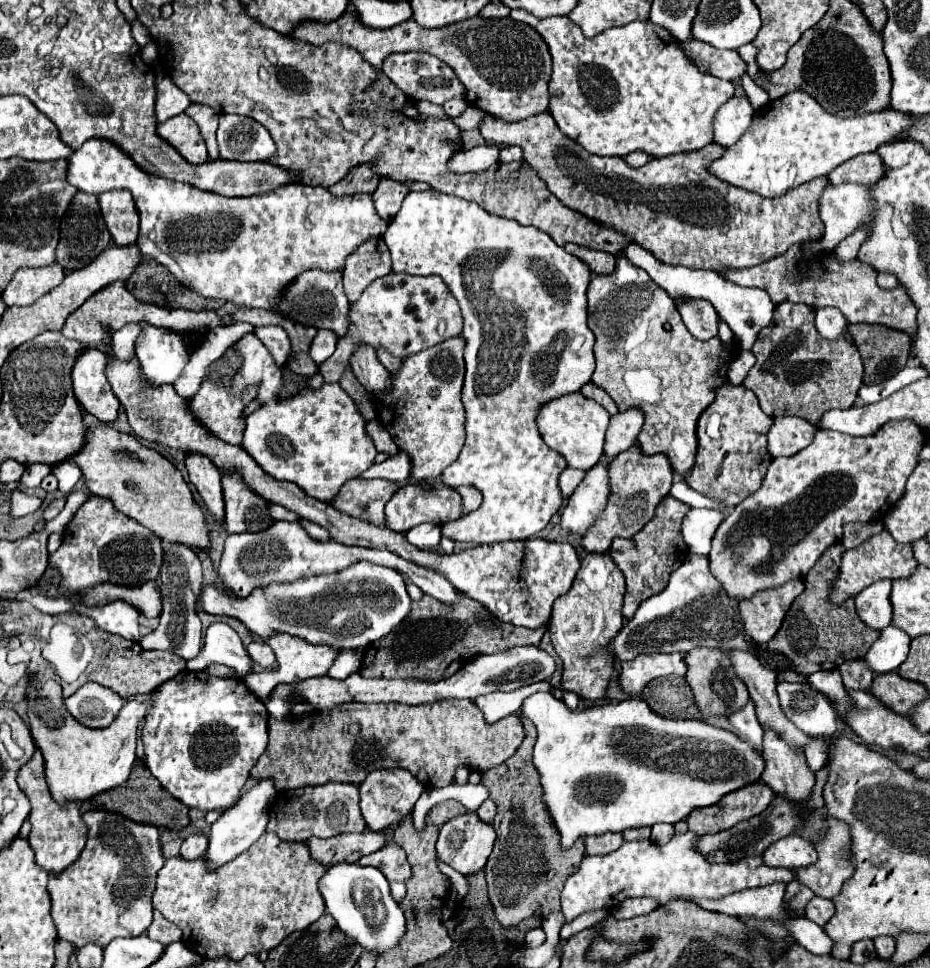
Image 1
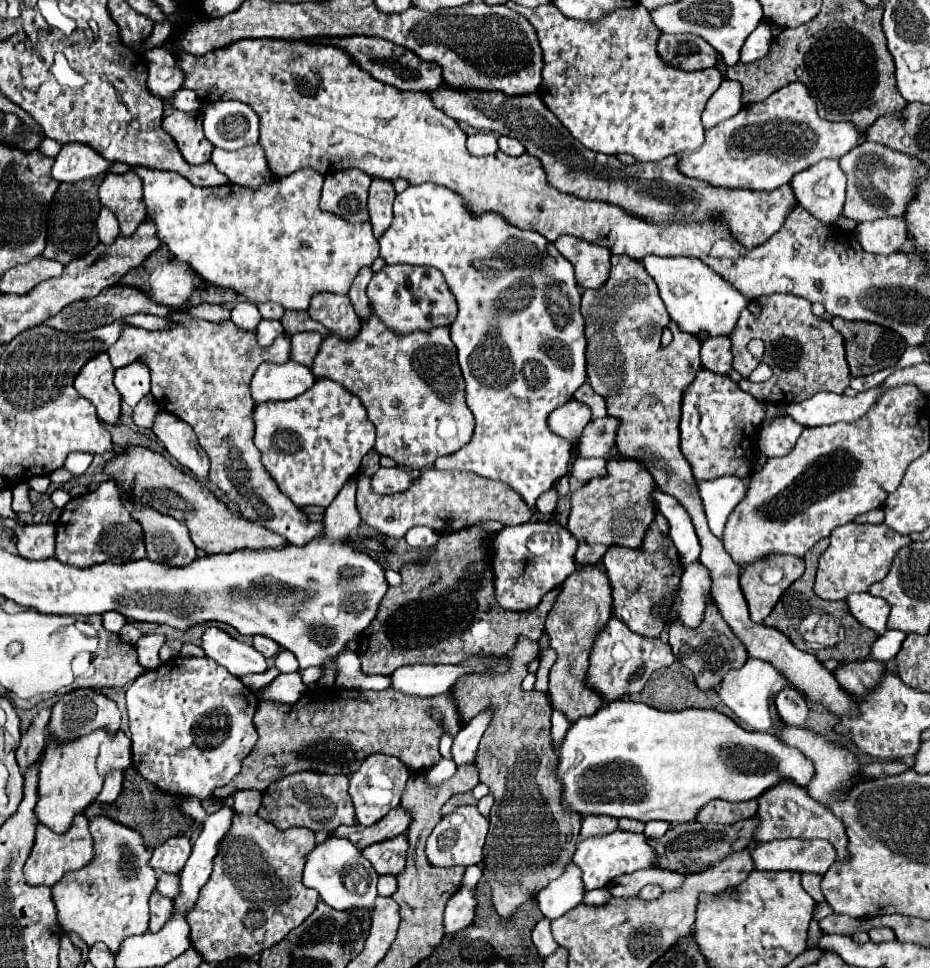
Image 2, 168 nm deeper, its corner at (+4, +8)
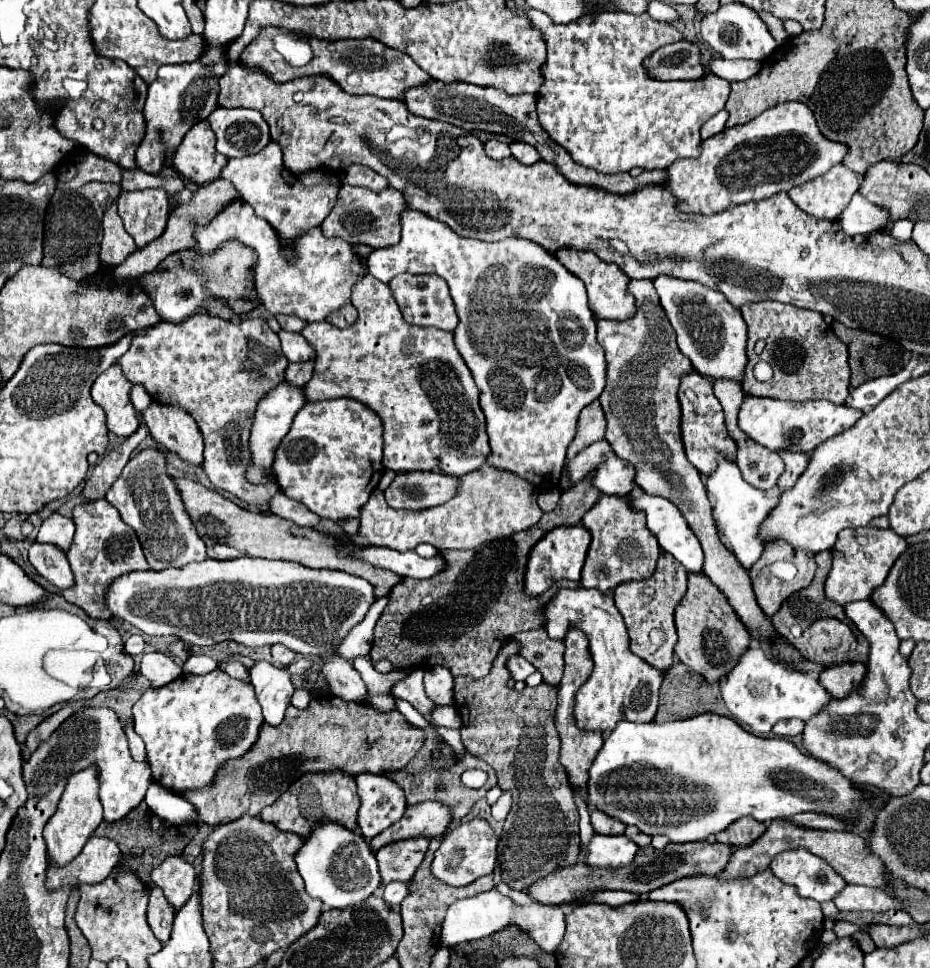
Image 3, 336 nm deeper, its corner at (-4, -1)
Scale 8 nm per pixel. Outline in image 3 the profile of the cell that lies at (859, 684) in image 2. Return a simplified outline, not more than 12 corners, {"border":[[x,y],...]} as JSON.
{"border":[[858,662],[830,666],[820,674],[834,698],[846,698],[866,676]]}

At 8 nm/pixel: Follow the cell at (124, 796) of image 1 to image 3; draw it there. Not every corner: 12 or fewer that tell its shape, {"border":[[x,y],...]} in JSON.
{"border":[[140,802],[126,818],[102,822],[96,836],[114,840],[140,878],[182,854],[196,828],[154,830]]}

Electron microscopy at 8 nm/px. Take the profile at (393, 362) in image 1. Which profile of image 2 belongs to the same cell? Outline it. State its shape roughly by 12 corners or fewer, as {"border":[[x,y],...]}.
{"border":[[370,267],[356,275],[348,293],[358,317],[368,319],[370,303],[366,297],[372,275]]}

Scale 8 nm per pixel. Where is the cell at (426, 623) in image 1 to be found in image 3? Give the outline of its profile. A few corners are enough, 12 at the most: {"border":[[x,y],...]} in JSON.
{"border":[[576,482],[538,524],[442,550],[402,578],[372,660],[484,678],[518,632],[546,626],[522,594],[530,548],[600,492]]}

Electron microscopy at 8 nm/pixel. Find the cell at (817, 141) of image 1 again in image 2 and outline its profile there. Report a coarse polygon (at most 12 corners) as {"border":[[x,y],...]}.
{"border":[[790,83],[706,129],[678,171],[774,191],[856,147]]}

